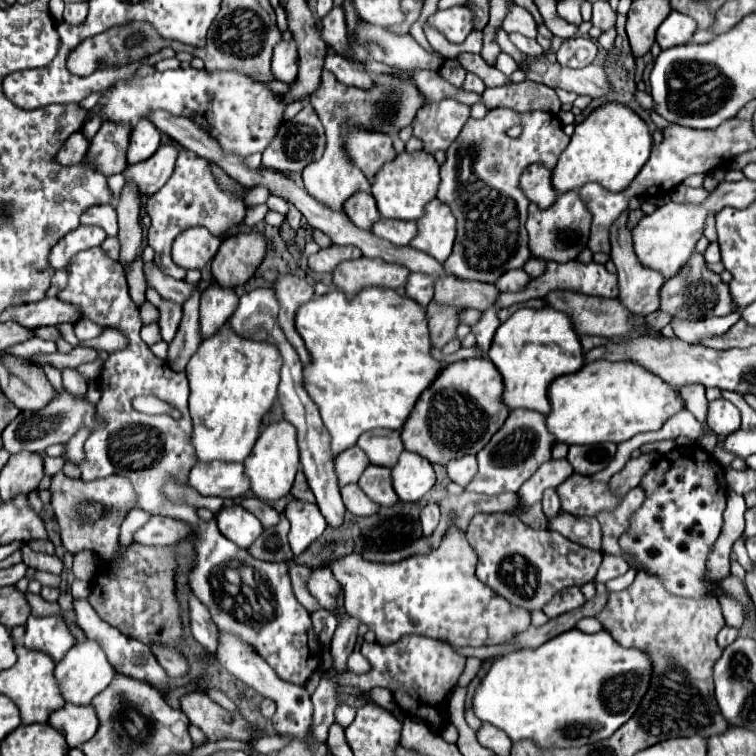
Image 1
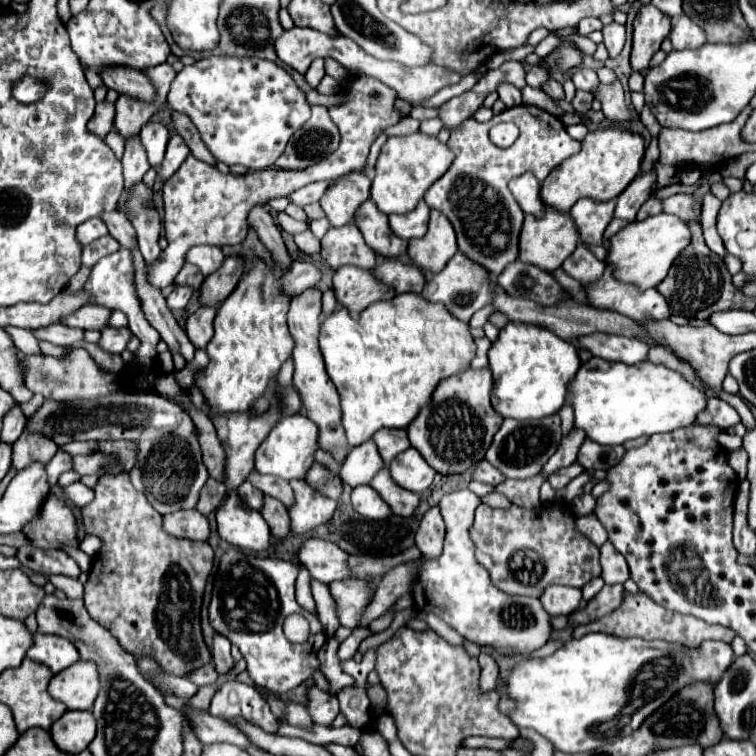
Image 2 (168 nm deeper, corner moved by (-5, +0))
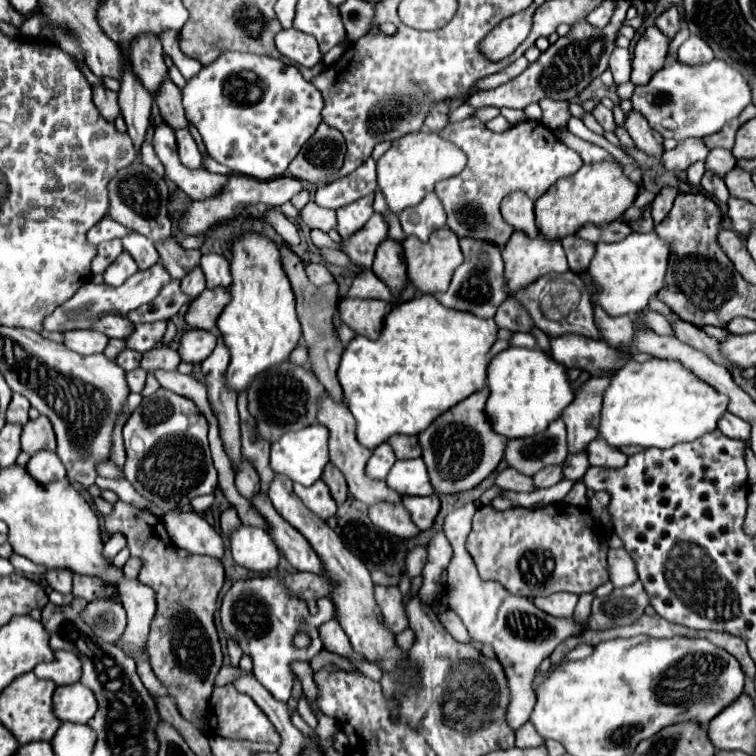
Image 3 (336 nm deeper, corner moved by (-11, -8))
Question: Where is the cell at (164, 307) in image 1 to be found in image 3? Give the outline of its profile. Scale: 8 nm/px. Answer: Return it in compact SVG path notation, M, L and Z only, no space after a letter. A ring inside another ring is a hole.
M198 265L192 271L188 271L186 277L182 279L182 291L188 293L190 297L198 297L204 289L206 289L206 281L204 281L204 273Z

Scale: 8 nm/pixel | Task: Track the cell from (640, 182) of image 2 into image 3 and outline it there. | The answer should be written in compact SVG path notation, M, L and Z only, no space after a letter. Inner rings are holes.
M684 139L676 149L666 151L662 157L662 165L670 171L686 171L694 161L704 161L708 155L708 147L704 147L702 139Z

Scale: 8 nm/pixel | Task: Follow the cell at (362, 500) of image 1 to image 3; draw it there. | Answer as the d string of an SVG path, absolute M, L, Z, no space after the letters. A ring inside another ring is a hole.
M388 503L372 505L368 515L374 525L400 539L412 539L420 533L420 529L412 523L412 517L404 505L388 505Z

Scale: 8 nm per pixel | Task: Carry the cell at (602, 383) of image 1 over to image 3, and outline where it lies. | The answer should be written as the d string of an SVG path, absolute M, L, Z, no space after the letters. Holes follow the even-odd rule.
M652 357L644 363L636 363L630 359L616 371L604 393L600 437L612 447L674 447L676 443L696 441L704 433L714 431L726 407L728 397L698 379L680 361Z

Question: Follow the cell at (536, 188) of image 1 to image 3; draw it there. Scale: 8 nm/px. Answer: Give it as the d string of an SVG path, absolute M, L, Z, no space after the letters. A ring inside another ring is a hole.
M510 193L500 203L500 213L508 225L516 231L524 231L530 239L538 235L538 227L534 221L534 201L524 193Z

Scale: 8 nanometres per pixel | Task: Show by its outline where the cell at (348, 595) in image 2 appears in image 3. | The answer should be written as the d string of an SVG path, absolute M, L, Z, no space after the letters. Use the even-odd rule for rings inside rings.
M374 587L376 593L376 603L380 605L384 613L384 623L392 633L402 633L408 627L408 617L406 609L402 603L402 593L398 587Z

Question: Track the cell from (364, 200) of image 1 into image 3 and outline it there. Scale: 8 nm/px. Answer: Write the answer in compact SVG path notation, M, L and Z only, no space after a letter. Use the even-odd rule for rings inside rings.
M394 239L382 241L378 251L376 251L372 271L376 273L376 277L380 277L386 283L386 287L390 287L392 295L398 297L408 287L406 263L402 257L402 245Z

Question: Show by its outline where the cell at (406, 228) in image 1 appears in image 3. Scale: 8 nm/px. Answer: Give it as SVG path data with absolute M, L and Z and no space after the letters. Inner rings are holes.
M428 193L424 201L420 201L416 207L404 209L398 217L404 233L416 235L418 239L428 239L432 231L446 225L446 211L436 193Z

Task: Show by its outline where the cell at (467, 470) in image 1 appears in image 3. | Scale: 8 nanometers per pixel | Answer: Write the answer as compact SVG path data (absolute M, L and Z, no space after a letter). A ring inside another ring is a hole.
M512 467L504 469L504 471L498 475L496 485L504 487L504 489L508 489L508 491L520 491L520 493L536 491L536 485L534 485L532 477L522 475L522 473L518 473L516 469L512 469Z

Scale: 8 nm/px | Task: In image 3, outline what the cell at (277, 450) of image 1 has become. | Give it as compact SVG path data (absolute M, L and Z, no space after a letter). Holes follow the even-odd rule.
M320 423L304 427L300 431L290 431L282 435L278 443L272 445L272 455L270 455L272 469L288 475L292 481L302 483L306 487L320 479L326 463L328 463L328 429Z

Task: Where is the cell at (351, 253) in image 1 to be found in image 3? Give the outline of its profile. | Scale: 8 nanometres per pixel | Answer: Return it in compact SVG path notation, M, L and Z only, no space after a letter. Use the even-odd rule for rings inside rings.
M374 213L370 217L370 221L366 223L364 229L360 229L358 233L354 233L350 239L342 241L342 249L344 253L358 265L370 269L372 261L374 261L374 253L376 247L388 237L388 223L384 219L384 215Z

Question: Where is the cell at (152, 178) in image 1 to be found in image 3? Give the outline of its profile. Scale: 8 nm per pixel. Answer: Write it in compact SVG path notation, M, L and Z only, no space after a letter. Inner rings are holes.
M178 129L176 131L176 139L178 139L178 153L180 153L180 161L186 167L202 167L202 155L198 151L198 145L194 141L194 137L190 135L188 129Z

